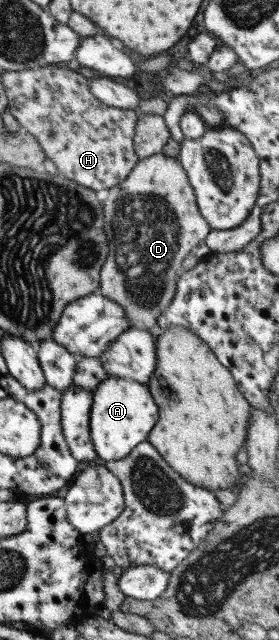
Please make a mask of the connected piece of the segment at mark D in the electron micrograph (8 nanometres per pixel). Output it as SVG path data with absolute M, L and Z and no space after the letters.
M161 152L139 159L126 179L100 200L108 256L99 274L98 294L120 305L129 327L155 330L157 316L174 299L182 260L209 234L179 161Z

